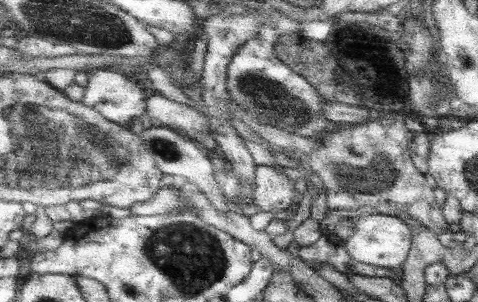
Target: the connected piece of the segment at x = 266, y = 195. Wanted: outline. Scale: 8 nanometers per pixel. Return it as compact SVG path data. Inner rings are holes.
M261 165L256 170L254 205L258 211L265 213L285 211L293 203L293 195L301 192L301 188L301 179L289 180L284 173L276 171L275 167Z

